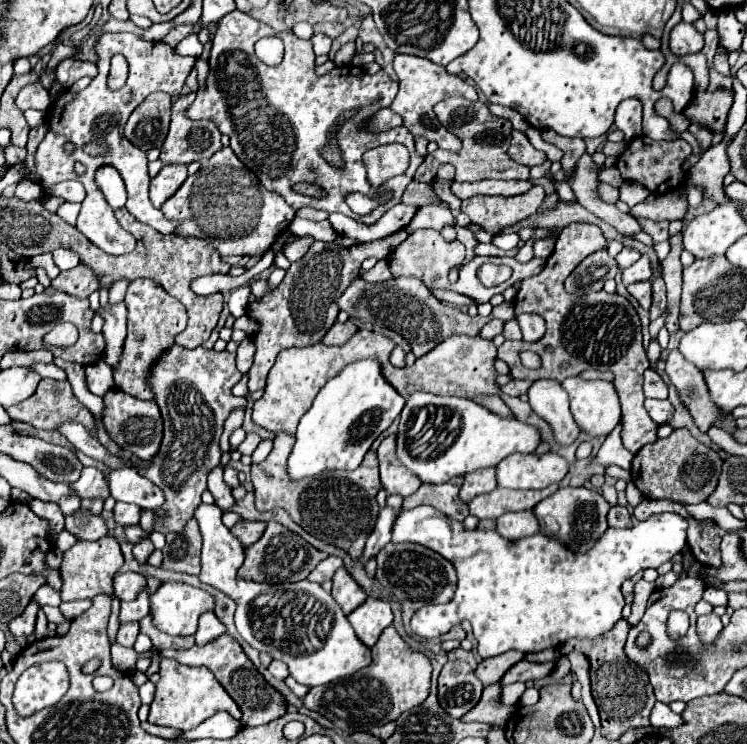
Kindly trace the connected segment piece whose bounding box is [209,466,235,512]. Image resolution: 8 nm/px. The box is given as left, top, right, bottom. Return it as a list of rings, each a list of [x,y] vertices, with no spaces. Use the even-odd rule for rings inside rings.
[[[221,466],[213,468],[211,474],[209,474],[209,492],[213,494],[215,504],[217,504],[223,512],[231,510],[231,506],[235,504],[235,500],[233,500],[233,496],[231,496],[231,488],[223,482],[223,468],[221,468]]]

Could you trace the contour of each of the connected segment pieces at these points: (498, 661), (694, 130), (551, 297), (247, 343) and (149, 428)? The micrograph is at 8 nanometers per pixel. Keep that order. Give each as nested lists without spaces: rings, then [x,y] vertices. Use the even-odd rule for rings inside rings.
[[[509,650],[505,654],[499,654],[499,656],[493,656],[493,658],[479,662],[479,666],[475,668],[475,674],[483,686],[497,684],[501,680],[501,676],[519,660],[523,660],[523,654],[517,650]]]
[[[691,124],[689,126],[689,132],[697,138],[701,150],[707,150],[711,146],[711,140],[713,140],[713,134],[705,128],[705,126],[699,126],[699,124]]]
[[[569,224],[561,230],[553,254],[547,258],[545,268],[531,278],[525,278],[517,296],[515,296],[515,312],[533,312],[545,318],[547,332],[537,342],[525,340],[507,340],[499,346],[499,358],[507,362],[511,368],[511,376],[519,380],[541,380],[551,378],[563,382],[569,376],[577,376],[577,372],[595,368],[595,370],[611,370],[615,374],[613,386],[621,400],[621,440],[629,452],[641,450],[645,444],[653,444],[657,440],[657,424],[649,418],[643,406],[643,372],[649,368],[649,360],[641,342],[641,324],[635,308],[621,294],[607,294],[605,290],[589,296],[573,296],[563,288],[565,278],[575,270],[575,266],[587,258],[589,254],[607,248],[607,240],[599,226],[593,224]],[[545,346],[551,346],[553,352],[545,352]],[[531,350],[541,356],[541,368],[529,370],[521,364],[519,354]],[[561,362],[569,362],[567,370],[559,370]]]
[[[247,336],[243,342],[239,344],[239,348],[237,348],[237,368],[239,368],[243,374],[251,368],[255,351],[256,347],[251,337]]]
[[[109,390],[105,394],[105,430],[111,434],[111,440],[127,448],[131,454],[151,460],[157,456],[161,440],[163,440],[163,420],[159,408],[153,400],[139,400],[121,390]]]

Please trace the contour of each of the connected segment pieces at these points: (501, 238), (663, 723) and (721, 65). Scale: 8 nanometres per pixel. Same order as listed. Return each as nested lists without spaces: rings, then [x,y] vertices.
[[[515,232],[513,234],[497,234],[493,238],[493,244],[503,248],[503,250],[511,250],[511,248],[515,248],[519,244],[519,234],[515,234]]]
[[[655,702],[649,720],[651,720],[651,726],[655,726],[655,728],[673,728],[673,726],[681,724],[681,716],[673,714],[669,710],[669,706],[663,702]]]
[[[718,46],[716,53],[713,61],[714,69],[723,75],[729,76],[730,66],[727,54],[724,54],[726,53],[725,50],[721,46]]]

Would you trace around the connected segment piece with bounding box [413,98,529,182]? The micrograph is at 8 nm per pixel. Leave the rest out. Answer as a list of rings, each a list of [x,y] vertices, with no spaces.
[[[449,98],[435,106],[435,114],[449,128],[455,136],[461,138],[463,148],[457,154],[446,154],[435,150],[427,154],[423,164],[415,172],[415,182],[431,182],[436,176],[437,166],[443,163],[455,166],[455,180],[457,182],[477,182],[485,178],[505,178],[505,180],[529,180],[529,168],[513,162],[507,154],[509,140],[511,140],[511,122],[505,118],[497,118],[487,110],[487,104],[477,100],[469,102],[465,98]]]

